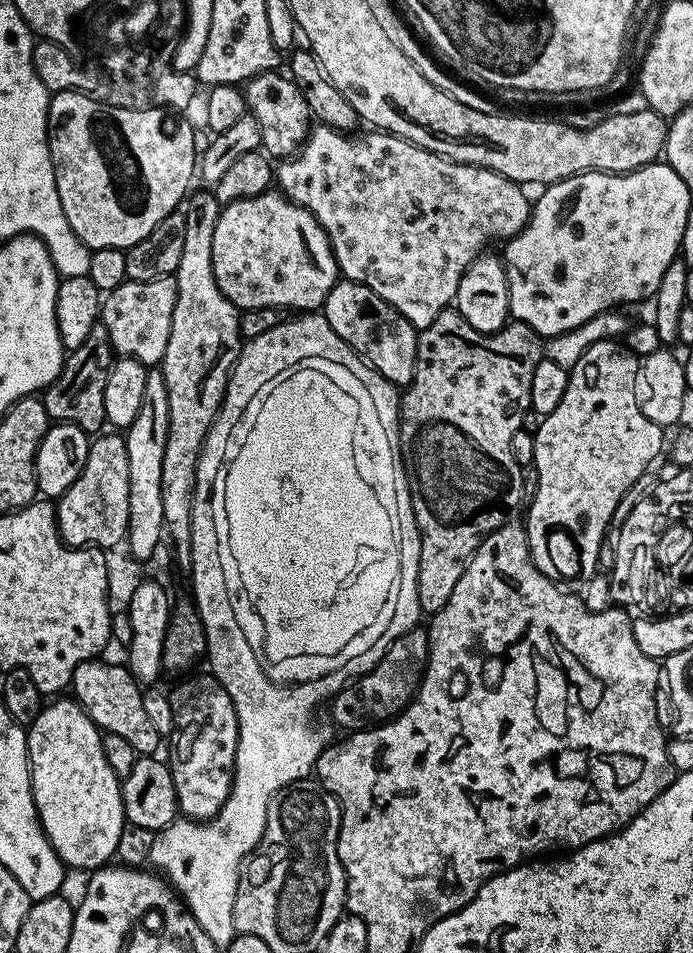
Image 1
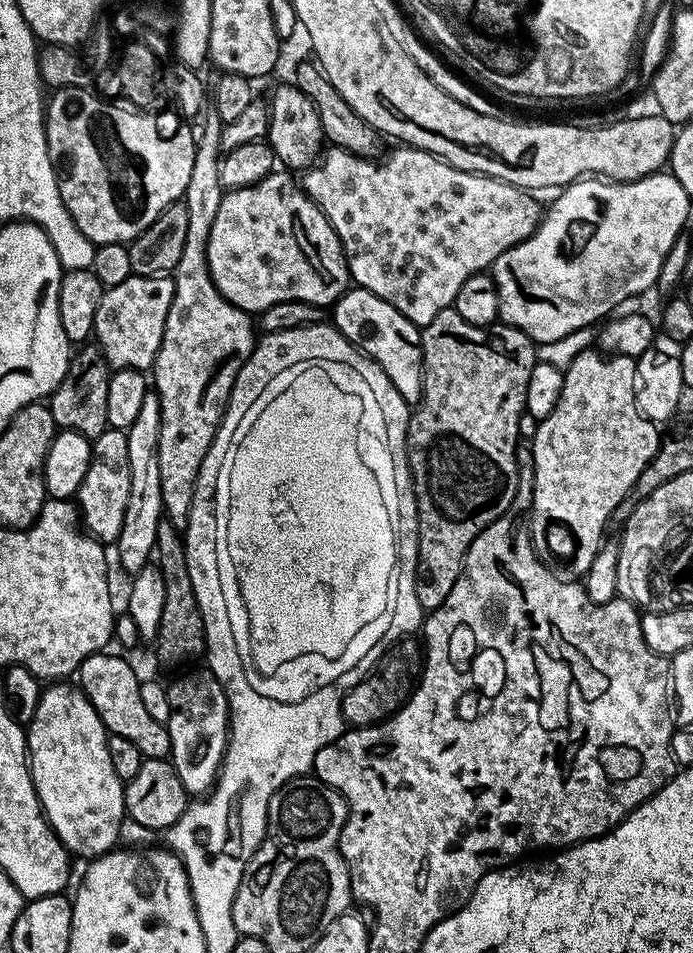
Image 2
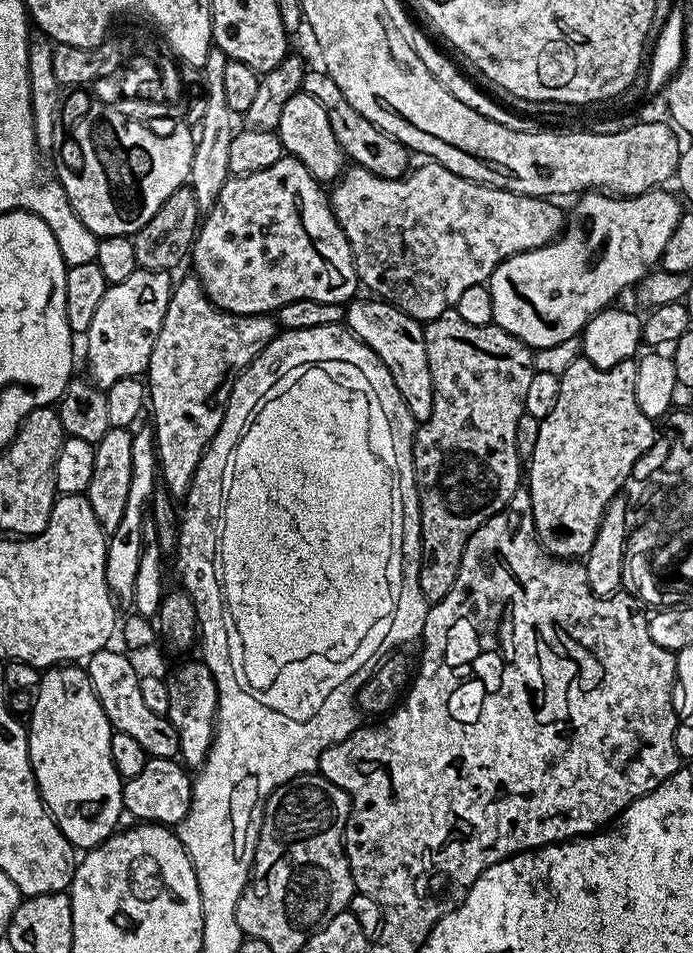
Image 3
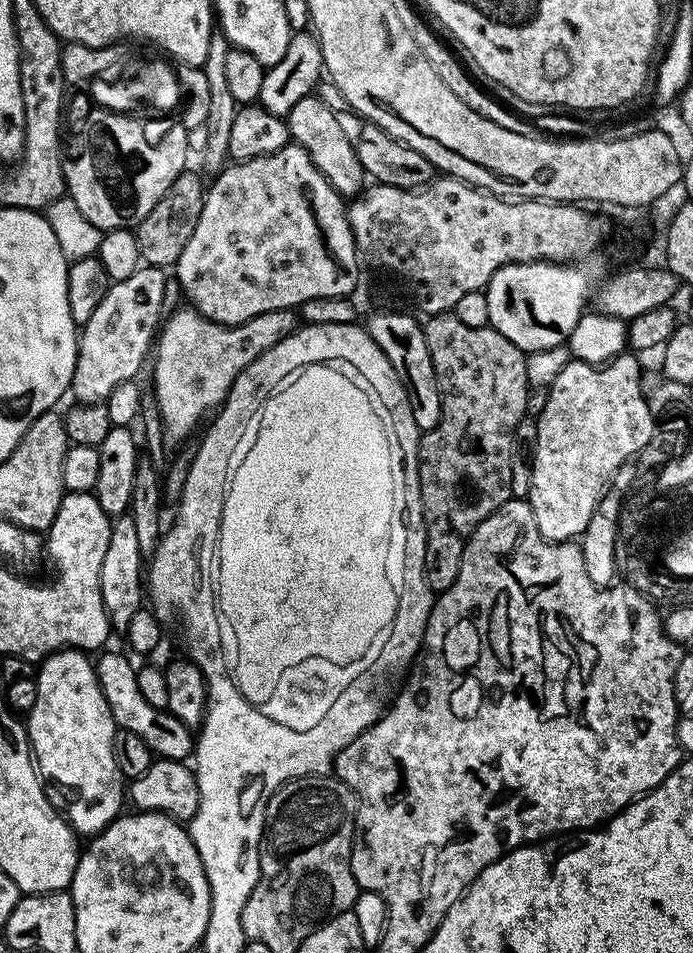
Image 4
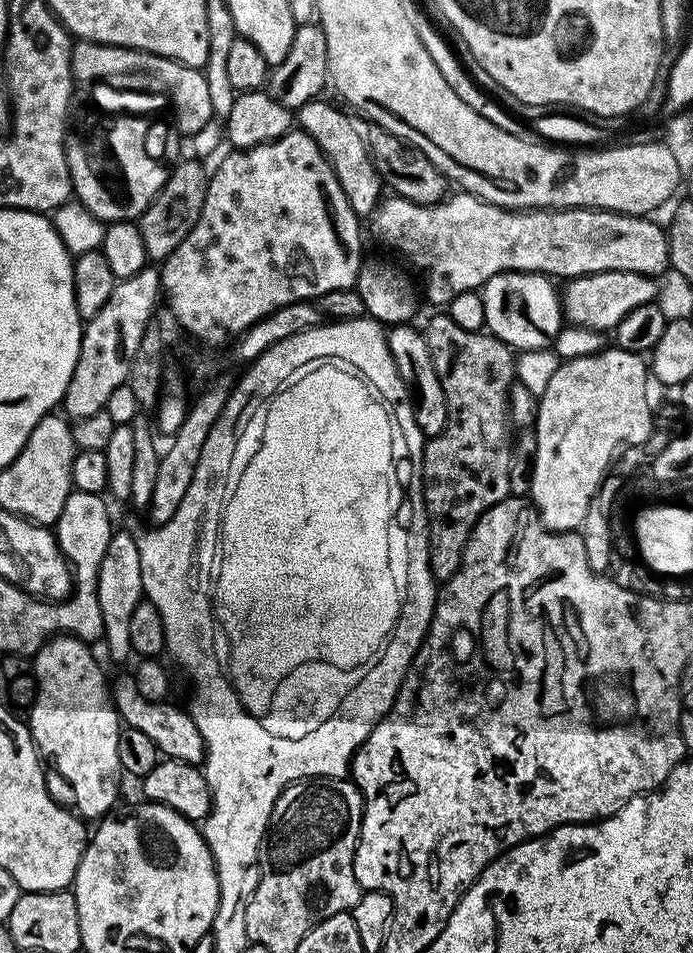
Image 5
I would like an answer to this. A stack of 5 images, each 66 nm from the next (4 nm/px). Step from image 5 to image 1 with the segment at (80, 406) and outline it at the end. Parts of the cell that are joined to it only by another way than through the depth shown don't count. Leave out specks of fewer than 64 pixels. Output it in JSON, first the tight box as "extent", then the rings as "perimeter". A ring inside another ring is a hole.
{"extent":[99,276,176,366],"perimeter":[[[163,276],[150,282],[127,279],[122,286],[118,286],[114,291],[107,293],[100,305],[99,323],[106,326],[113,353],[124,358],[137,360],[146,366],[159,365],[166,354],[166,342],[170,342],[170,322],[174,318],[175,301],[176,282],[172,276]]]}

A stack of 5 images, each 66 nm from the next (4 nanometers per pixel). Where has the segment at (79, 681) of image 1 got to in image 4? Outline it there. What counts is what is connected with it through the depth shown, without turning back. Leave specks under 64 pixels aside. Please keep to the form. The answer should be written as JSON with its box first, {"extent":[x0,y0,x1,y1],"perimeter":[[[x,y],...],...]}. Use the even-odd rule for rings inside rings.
{"extent":[95,650,194,761],"perimeter":[[[104,650],[95,657],[96,677],[102,686],[102,694],[110,706],[112,719],[117,728],[130,730],[130,734],[138,734],[146,746],[159,759],[187,761],[194,752],[194,732],[191,727],[183,724],[174,714],[158,706],[150,706],[146,698],[142,698],[142,690],[138,690],[136,672],[132,664],[120,652]]]}

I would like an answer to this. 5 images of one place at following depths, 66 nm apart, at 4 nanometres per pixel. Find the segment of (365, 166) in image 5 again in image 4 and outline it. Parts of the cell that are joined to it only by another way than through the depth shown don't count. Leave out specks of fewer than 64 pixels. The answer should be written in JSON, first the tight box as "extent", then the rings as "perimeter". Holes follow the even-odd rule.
{"extent":[286,94,366,198],"perimeter":[[[313,94],[295,104],[294,110],[290,110],[286,118],[286,123],[291,143],[300,145],[306,150],[306,154],[310,154],[314,166],[338,195],[342,198],[361,195],[366,184],[364,167],[358,162],[358,154],[354,154],[350,138],[342,130],[337,109],[326,106],[326,102],[322,102],[319,95]]]}

